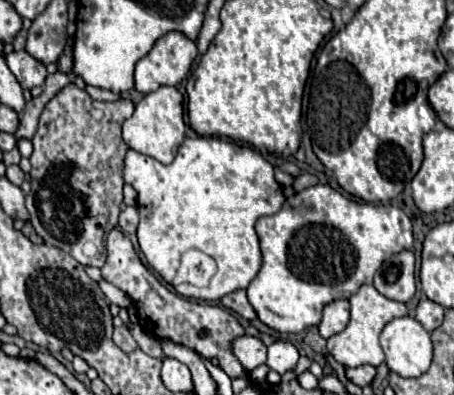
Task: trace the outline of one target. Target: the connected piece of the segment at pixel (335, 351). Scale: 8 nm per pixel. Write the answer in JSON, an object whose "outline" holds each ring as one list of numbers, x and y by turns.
{"outline":[[372,284,362,286,352,298,350,298,350,322,346,326,346,330,342,330,340,334,328,338,328,352,346,368,356,368,362,364,372,364,378,366,384,362,384,352,380,348,380,332,382,328,398,316,406,316,408,308,404,302,396,302,390,300,386,296,382,296]]}

